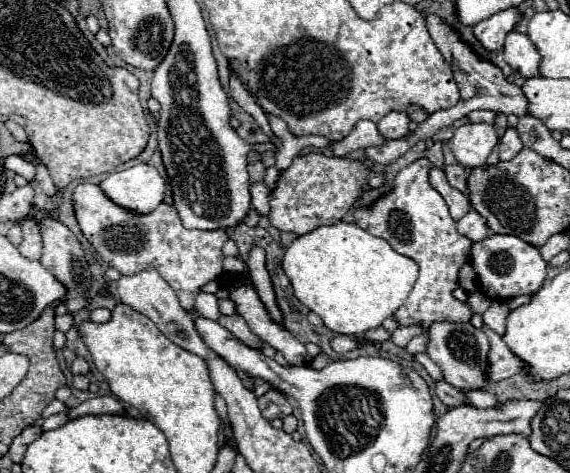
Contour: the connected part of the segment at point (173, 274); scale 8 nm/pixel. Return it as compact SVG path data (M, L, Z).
M91 183L77 185L73 199L83 235L109 267L115 267L121 275L135 275L149 267L157 269L171 289L177 291L181 307L189 313L195 313L193 305L197 293L201 293L201 287L223 273L221 247L229 239L225 229L189 231L181 225L177 209L167 203L161 203L147 215L135 213L113 203L99 185Z

